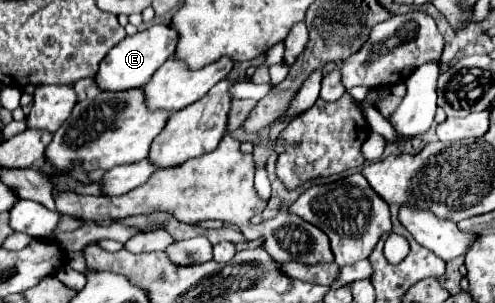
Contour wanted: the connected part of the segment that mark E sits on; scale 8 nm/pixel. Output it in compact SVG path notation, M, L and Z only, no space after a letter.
M153 25L145 31L139 31L131 37L125 37L121 43L117 43L107 57L101 61L101 67L97 71L97 85L103 91L117 91L117 89L133 89L145 85L151 75L175 53L177 47L177 33L167 25Z

